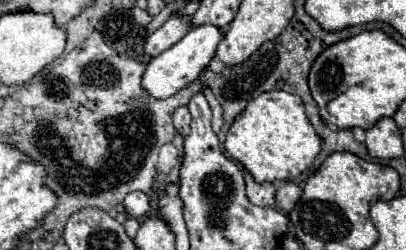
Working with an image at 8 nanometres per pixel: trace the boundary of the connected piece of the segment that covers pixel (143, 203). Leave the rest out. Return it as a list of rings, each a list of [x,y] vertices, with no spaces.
[[[130,192],[126,198],[124,198],[124,210],[128,216],[132,218],[140,218],[148,212],[150,204],[148,204],[148,196],[144,192]]]

